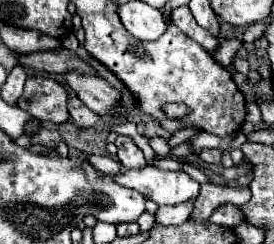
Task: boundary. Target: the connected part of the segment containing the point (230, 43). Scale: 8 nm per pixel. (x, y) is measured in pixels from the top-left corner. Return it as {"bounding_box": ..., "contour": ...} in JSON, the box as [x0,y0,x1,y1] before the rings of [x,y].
{"bounding_box":[214,40,243,67],"contour":[[[227,40],[220,44],[215,51],[214,59],[223,67],[227,67],[233,62],[236,52],[243,46],[239,40]]]}

